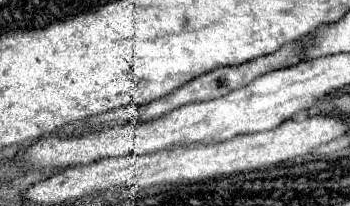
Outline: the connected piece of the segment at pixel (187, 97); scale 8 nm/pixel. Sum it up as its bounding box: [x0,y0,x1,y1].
[97,42,299,124]

